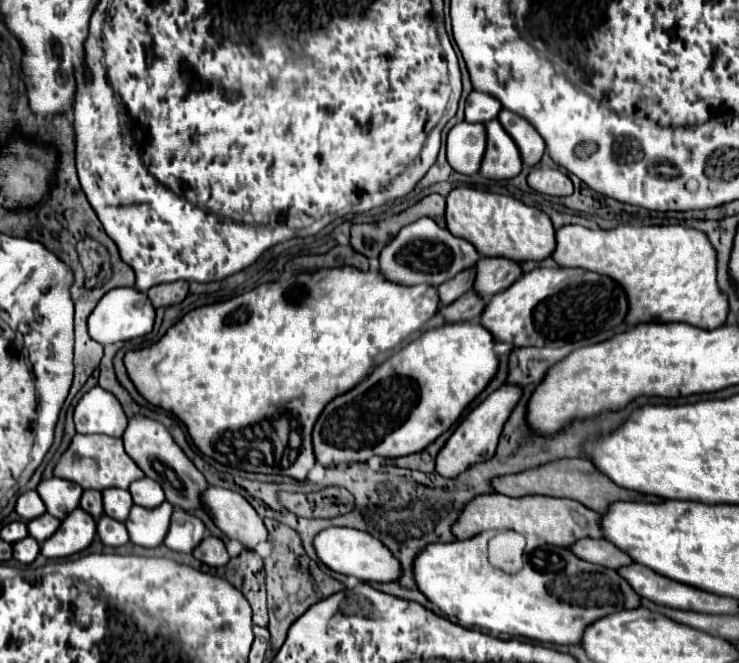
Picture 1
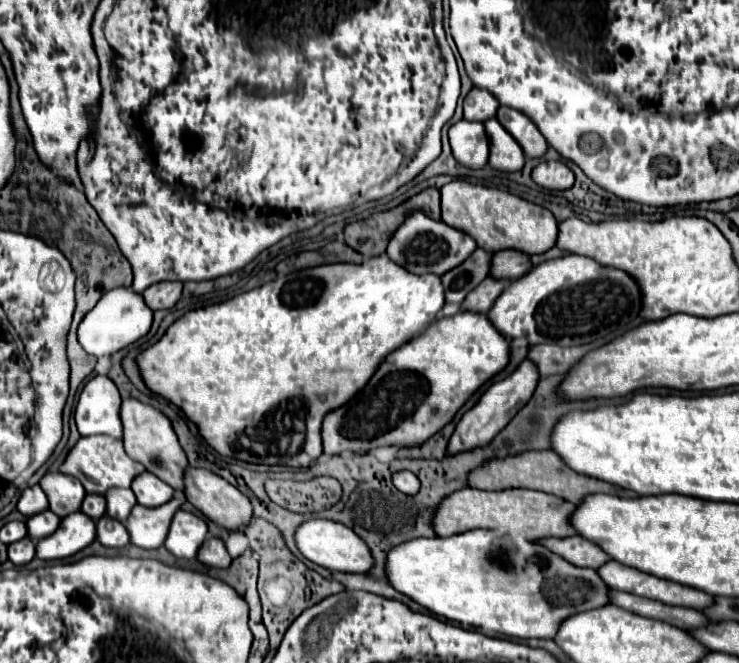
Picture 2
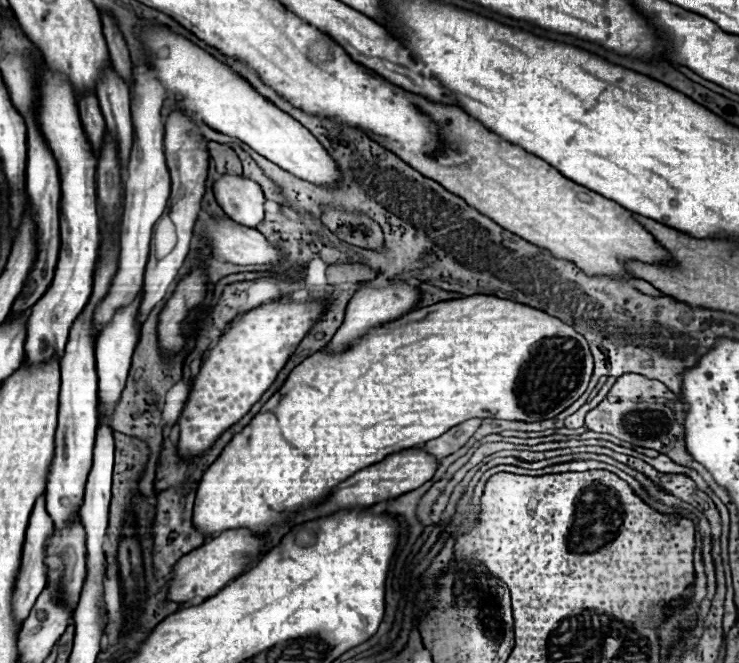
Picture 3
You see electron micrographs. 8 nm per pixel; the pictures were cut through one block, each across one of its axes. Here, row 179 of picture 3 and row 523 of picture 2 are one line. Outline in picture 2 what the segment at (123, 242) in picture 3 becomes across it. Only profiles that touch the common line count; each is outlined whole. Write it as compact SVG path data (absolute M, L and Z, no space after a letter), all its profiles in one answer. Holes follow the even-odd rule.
M172 498L164 506L144 508L140 504L134 506L126 528L130 532L130 542L140 548L160 548L166 540L172 516L180 508L182 498Z

